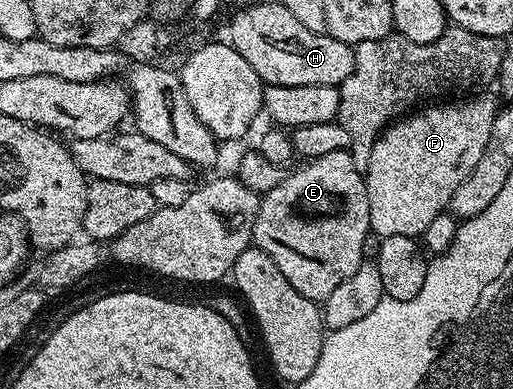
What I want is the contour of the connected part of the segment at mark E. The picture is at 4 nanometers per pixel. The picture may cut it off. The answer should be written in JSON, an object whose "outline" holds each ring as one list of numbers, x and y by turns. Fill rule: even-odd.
{"outline":[[349,150,328,152,328,156,311,158,301,165,299,170,291,169,285,180,272,188,272,192,261,195,252,242,272,256,272,264,284,272,288,284,292,284,300,296,308,296,313,302,322,304,364,261,364,236,372,233,368,216,368,188,363,171,356,168]]}

